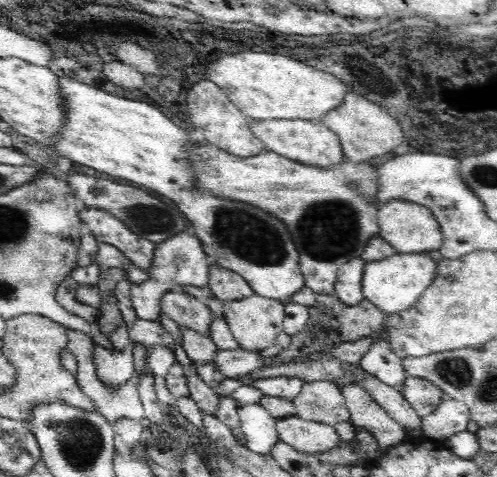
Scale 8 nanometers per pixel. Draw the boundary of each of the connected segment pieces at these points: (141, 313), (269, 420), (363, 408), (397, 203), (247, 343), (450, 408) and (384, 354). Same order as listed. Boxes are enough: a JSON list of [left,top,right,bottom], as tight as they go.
[[130,232,212,322],[239,403,279,454],[341,384,407,452],[377,200,443,254],[222,295,285,352],[420,395,470,443],[360,339,406,389]]

